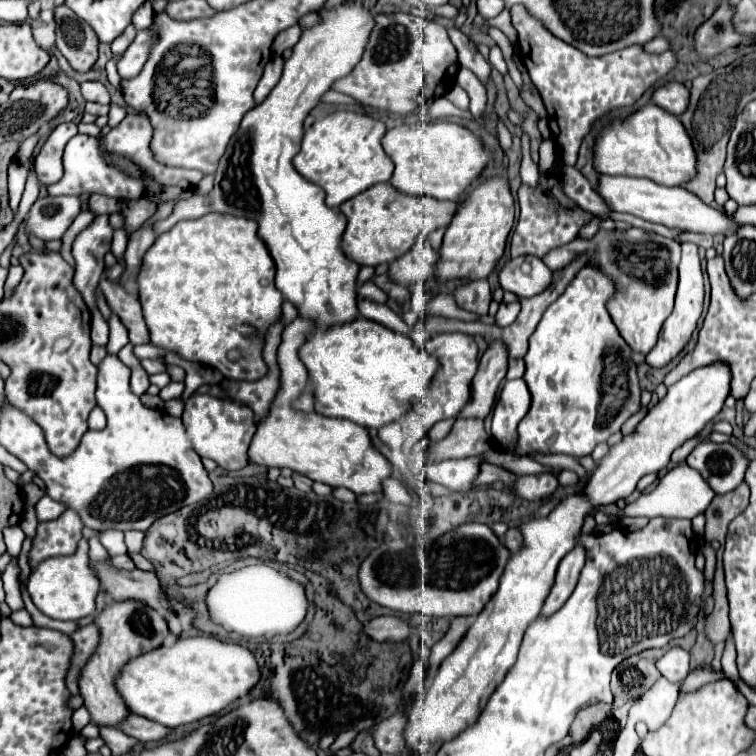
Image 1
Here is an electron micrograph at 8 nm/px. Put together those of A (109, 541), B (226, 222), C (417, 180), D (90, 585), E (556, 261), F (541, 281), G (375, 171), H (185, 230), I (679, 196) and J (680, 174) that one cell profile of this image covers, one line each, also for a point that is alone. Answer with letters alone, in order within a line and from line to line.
A
B H
C
D
E
F
G
I
J

